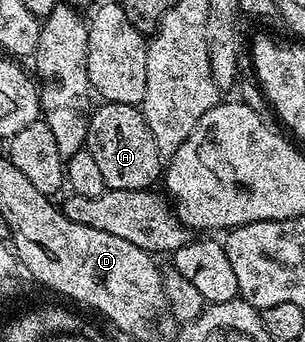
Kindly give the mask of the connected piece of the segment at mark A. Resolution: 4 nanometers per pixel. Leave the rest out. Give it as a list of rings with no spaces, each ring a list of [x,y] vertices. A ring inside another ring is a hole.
[[[104,101],[97,109],[95,106],[88,119],[86,147],[94,155],[107,188],[152,189],[155,181],[161,180],[162,154],[150,135],[143,108],[113,101]]]

